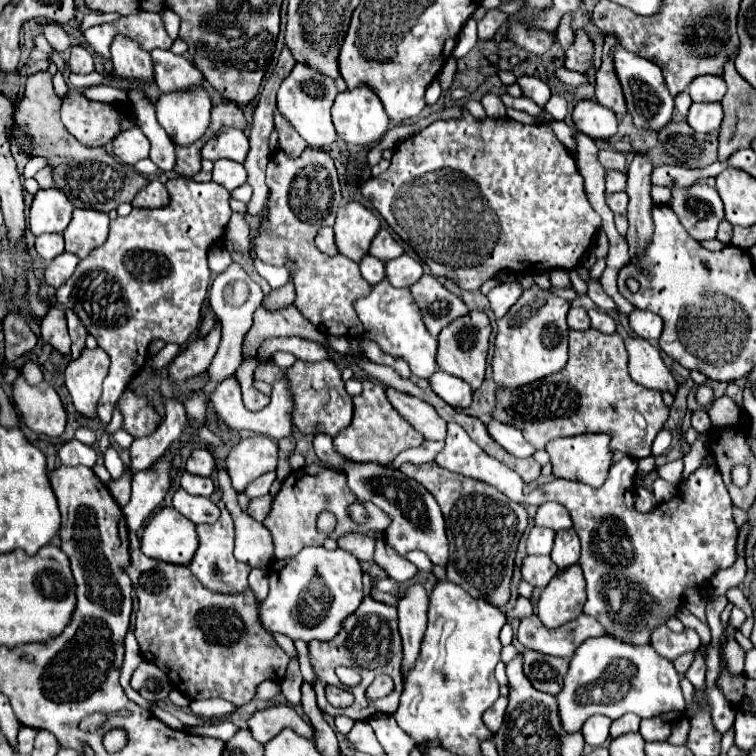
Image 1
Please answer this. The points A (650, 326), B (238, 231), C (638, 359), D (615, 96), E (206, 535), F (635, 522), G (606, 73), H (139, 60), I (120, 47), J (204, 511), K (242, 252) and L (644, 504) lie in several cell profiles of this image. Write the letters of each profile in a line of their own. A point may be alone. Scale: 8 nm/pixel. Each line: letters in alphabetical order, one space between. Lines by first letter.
A
B K
C
D G
E
F
H I
J
L

